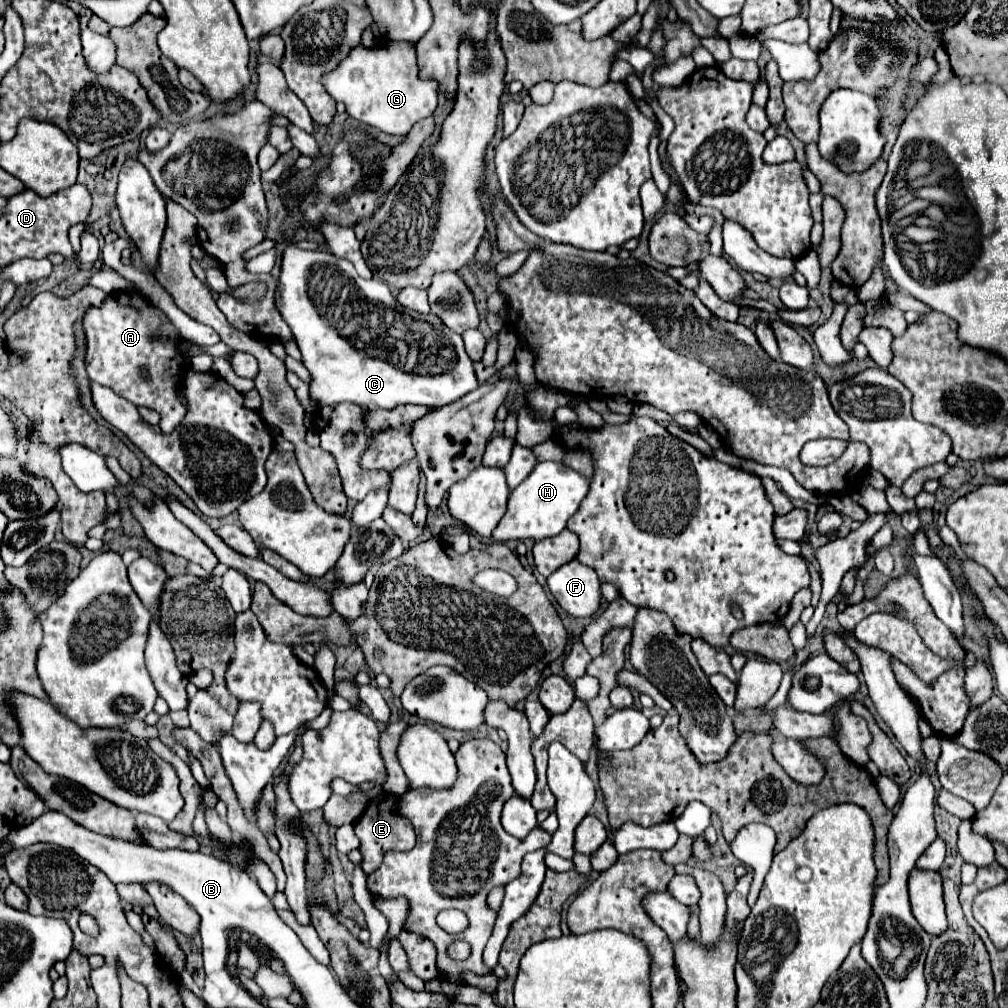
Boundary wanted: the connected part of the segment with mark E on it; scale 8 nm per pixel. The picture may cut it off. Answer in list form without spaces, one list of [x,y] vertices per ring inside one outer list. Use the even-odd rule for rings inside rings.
[[[379,793],[375,799],[371,799],[363,811],[363,815],[357,819],[355,823],[355,833],[361,841],[361,855],[363,861],[359,863],[363,873],[369,875],[373,871],[377,871],[377,867],[383,861],[383,855],[387,851],[409,851],[415,845],[415,831],[413,825],[409,823],[407,817],[399,815],[397,811],[397,797],[391,793]]]

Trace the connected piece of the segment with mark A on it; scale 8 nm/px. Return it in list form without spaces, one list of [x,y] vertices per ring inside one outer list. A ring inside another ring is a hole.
[[[113,293],[107,297],[103,307],[89,309],[83,319],[87,335],[87,373],[91,381],[113,389],[117,395],[129,399],[137,407],[149,407],[159,411],[159,427],[163,433],[171,433],[185,417],[185,407],[177,401],[169,405],[167,397],[175,395],[179,387],[179,373],[183,357],[177,351],[179,331],[169,323],[161,309],[153,307],[141,293]],[[145,365],[151,381],[139,377],[139,367]],[[157,397],[161,403],[157,403]]]

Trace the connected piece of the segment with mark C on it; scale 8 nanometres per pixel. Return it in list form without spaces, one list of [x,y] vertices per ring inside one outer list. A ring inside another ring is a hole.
[[[287,245],[285,253],[283,253],[283,267],[281,267],[281,277],[279,277],[279,287],[277,287],[277,307],[285,319],[285,323],[291,327],[293,335],[295,335],[295,341],[301,349],[301,355],[303,355],[303,365],[311,371],[313,375],[313,383],[309,385],[309,391],[311,391],[311,403],[313,407],[321,407],[321,405],[335,405],[335,403],[343,403],[343,401],[349,401],[349,403],[359,403],[367,409],[373,409],[373,407],[381,407],[381,409],[393,409],[397,405],[405,405],[405,403],[413,403],[413,405],[425,405],[425,407],[441,407],[445,403],[451,403],[453,399],[459,399],[467,393],[471,393],[479,381],[475,383],[475,369],[473,369],[473,361],[469,359],[465,347],[463,347],[463,339],[461,335],[449,331],[441,319],[437,319],[437,315],[429,315],[433,317],[433,329],[441,329],[445,331],[445,349],[435,353],[431,357],[431,351],[429,351],[429,359],[423,359],[419,363],[419,367],[441,367],[441,371],[403,371],[403,369],[397,369],[393,367],[391,363],[383,361],[383,359],[377,359],[377,357],[371,357],[369,353],[365,353],[363,349],[357,349],[347,337],[339,335],[339,331],[329,323],[329,319],[325,317],[325,313],[321,311],[323,307],[317,307],[315,303],[319,301],[319,305],[323,305],[323,297],[313,297],[311,299],[311,293],[309,293],[309,283],[313,283],[315,287],[315,281],[313,281],[313,275],[317,275],[317,285],[319,283],[325,283],[325,285],[319,285],[319,287],[325,287],[323,289],[323,295],[333,295],[333,269],[329,267],[333,263],[333,259],[330,253],[325,251],[303,251],[303,249],[297,249],[295,245]]]

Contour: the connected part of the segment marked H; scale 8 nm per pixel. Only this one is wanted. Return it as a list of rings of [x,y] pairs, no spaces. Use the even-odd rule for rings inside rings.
[[[543,461],[537,463],[529,477],[511,491],[507,501],[507,513],[503,515],[501,523],[493,531],[495,541],[509,541],[509,539],[545,539],[561,533],[567,525],[567,519],[577,511],[581,499],[589,491],[589,481],[581,477],[577,471],[569,469],[563,463]]]

